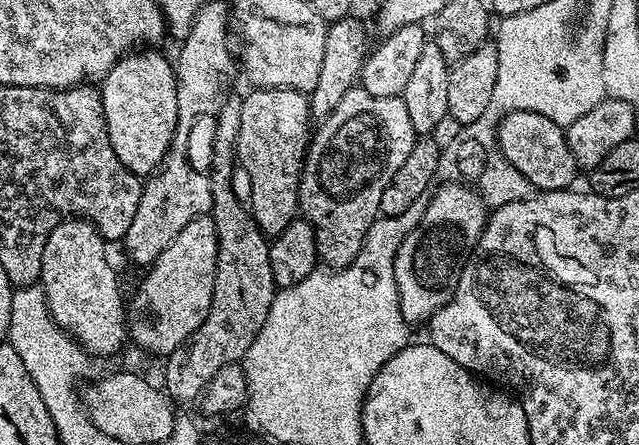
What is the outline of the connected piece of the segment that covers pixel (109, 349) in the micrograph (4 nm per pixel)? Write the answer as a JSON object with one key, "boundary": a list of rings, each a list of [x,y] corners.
{"boundary":[[[84,217],[64,219],[55,225],[55,229],[51,229],[51,237],[47,237],[47,245],[43,245],[39,285],[45,291],[47,309],[54,321],[73,336],[90,357],[113,355],[125,341],[127,343],[127,307],[124,300],[121,301],[121,283],[105,247],[107,241],[98,233],[97,226]]]}

